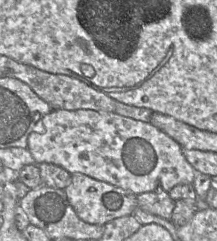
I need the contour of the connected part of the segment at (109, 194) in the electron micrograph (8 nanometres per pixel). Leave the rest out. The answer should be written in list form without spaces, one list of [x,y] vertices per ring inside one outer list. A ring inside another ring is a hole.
[[[82,173],[72,174],[71,182],[64,191],[77,216],[89,224],[105,225],[116,218],[131,215],[138,206],[134,193]]]

